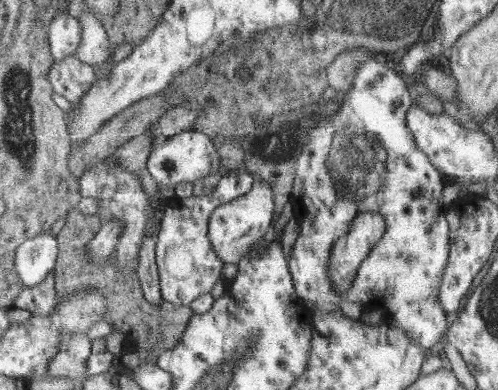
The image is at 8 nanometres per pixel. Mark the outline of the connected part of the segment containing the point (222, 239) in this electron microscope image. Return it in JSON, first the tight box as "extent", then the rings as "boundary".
{"extent":[209,178,274,264],"boundary":[[[257,178],[253,189],[248,194],[243,194],[240,198],[235,198],[224,203],[212,213],[210,220],[209,238],[215,247],[216,254],[224,262],[237,264],[243,260],[254,246],[262,241],[266,235],[266,230],[274,222],[274,198],[272,192],[268,190],[267,180]]]}

